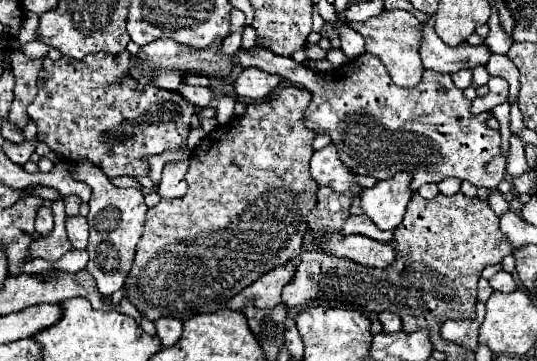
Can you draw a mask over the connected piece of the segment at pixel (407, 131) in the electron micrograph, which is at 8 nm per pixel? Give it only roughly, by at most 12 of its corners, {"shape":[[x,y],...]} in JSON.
{"shape":[[239,51],[313,95],[305,127],[353,173],[495,189],[507,159],[451,75],[397,87]]}

